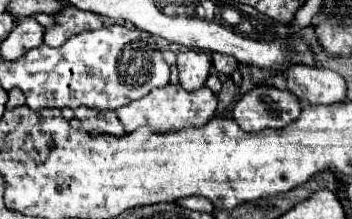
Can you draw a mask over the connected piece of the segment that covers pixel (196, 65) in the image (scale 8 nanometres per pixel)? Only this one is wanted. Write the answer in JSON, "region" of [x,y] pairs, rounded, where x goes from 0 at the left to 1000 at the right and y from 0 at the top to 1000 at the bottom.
{"region":[[[540,224],[540,233],[506,242],[500,306],[506,306],[506,342],[511,342],[511,388],[534,416],[551,416],[585,379],[602,279],[580,233]]]}

